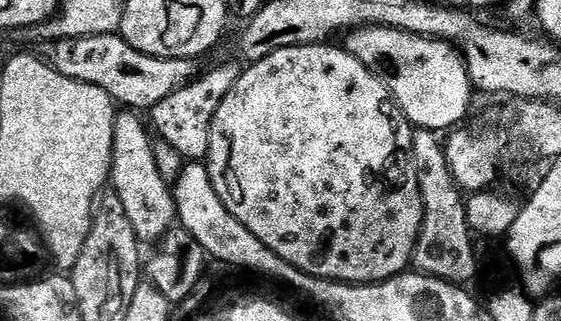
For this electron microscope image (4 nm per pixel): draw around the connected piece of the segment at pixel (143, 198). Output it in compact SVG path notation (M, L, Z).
M129 109L118 114L113 126L113 160L109 177L111 189L119 197L119 201L123 201L123 210L127 212L127 221L131 221L131 229L135 229L137 242L142 245L157 245L165 238L165 234L174 230L178 222L177 206L170 184L159 173L150 128L146 120L144 123L141 119L144 118L140 114Z

